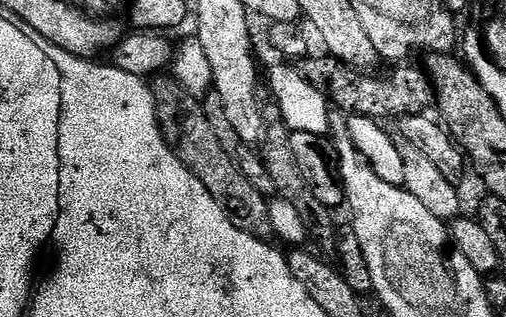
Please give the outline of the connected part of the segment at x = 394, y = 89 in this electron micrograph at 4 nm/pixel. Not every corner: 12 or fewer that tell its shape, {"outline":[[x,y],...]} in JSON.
{"outline":[[332,57],[300,74],[354,116],[397,121],[434,106],[420,66],[373,75]]}

